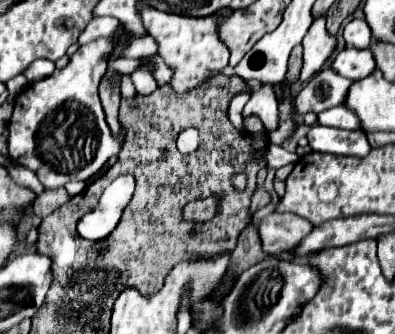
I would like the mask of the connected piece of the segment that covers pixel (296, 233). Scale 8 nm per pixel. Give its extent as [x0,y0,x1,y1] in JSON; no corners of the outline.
[259,214,313,254]

